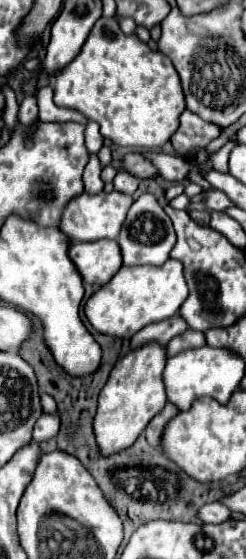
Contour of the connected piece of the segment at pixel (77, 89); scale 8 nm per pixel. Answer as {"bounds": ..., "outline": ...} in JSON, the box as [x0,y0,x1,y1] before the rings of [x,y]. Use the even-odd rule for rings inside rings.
{"bounds":[53,18,185,150],"outline":[[[99,18],[95,22],[81,52],[65,68],[53,74],[53,92],[57,106],[73,108],[85,118],[95,120],[101,126],[101,134],[113,140],[113,144],[117,146],[133,146],[147,150],[163,146],[179,128],[179,116],[185,110],[181,80],[171,60],[161,52],[153,52],[137,36],[125,36],[119,30],[115,18]]]}

